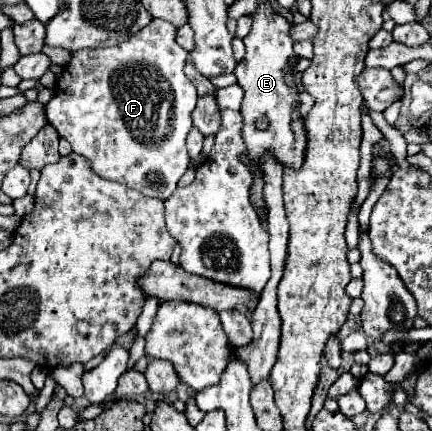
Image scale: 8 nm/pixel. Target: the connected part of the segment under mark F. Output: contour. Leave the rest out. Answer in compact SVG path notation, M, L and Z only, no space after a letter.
M153 19L147 27L143 27L139 33L131 35L131 39L119 43L119 45L113 45L113 47L99 47L99 49L79 49L79 51L73 51L71 53L71 61L69 65L65 67L63 75L59 77L57 85L55 85L55 97L45 105L45 113L47 113L47 119L49 123L57 129L59 137L67 139L73 147L75 153L87 157L91 161L91 167L97 175L101 175L103 179L109 179L109 181L117 181L117 183L125 183L127 187L131 189L137 189L141 191L143 195L147 197L157 197L161 201L169 199L173 195L173 191L177 189L177 183L179 179L183 177L183 173L187 171L191 159L187 155L187 147L185 147L185 139L191 131L191 111L195 109L195 103L197 103L197 91L195 87L189 83L189 79L185 77L183 73L183 65L185 65L185 59L187 59L187 51L183 47L177 45L175 41L175 27L163 19Z

